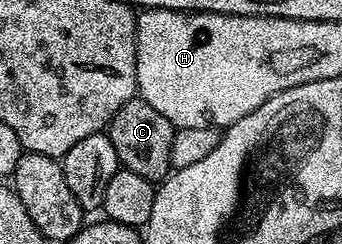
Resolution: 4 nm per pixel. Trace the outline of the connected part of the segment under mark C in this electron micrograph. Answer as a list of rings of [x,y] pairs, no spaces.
[[[135,96],[110,120],[107,133],[111,144],[115,147],[115,156],[124,169],[143,176],[143,180],[160,184],[171,173],[171,142],[175,127],[167,116],[162,116],[156,108],[151,108],[145,99]]]

